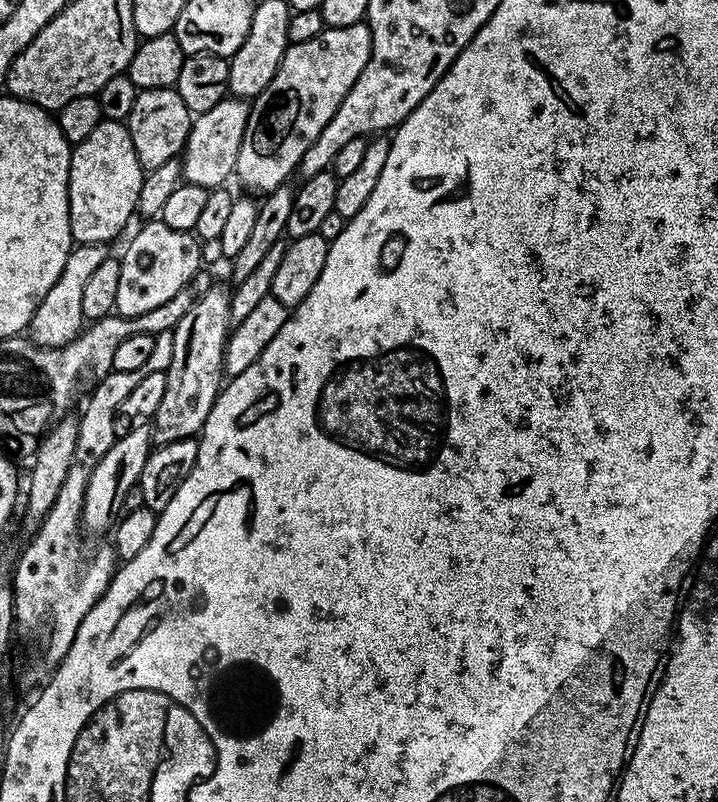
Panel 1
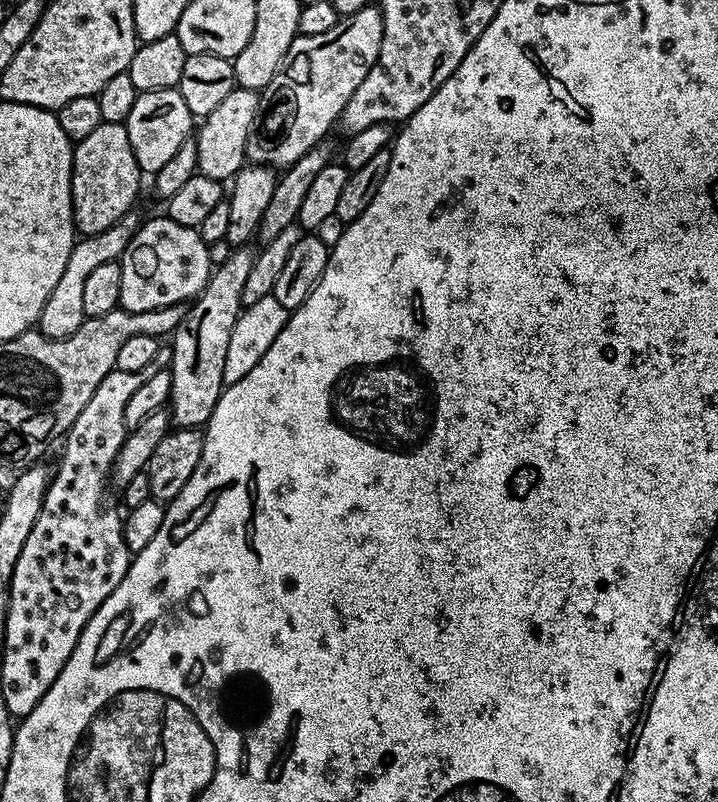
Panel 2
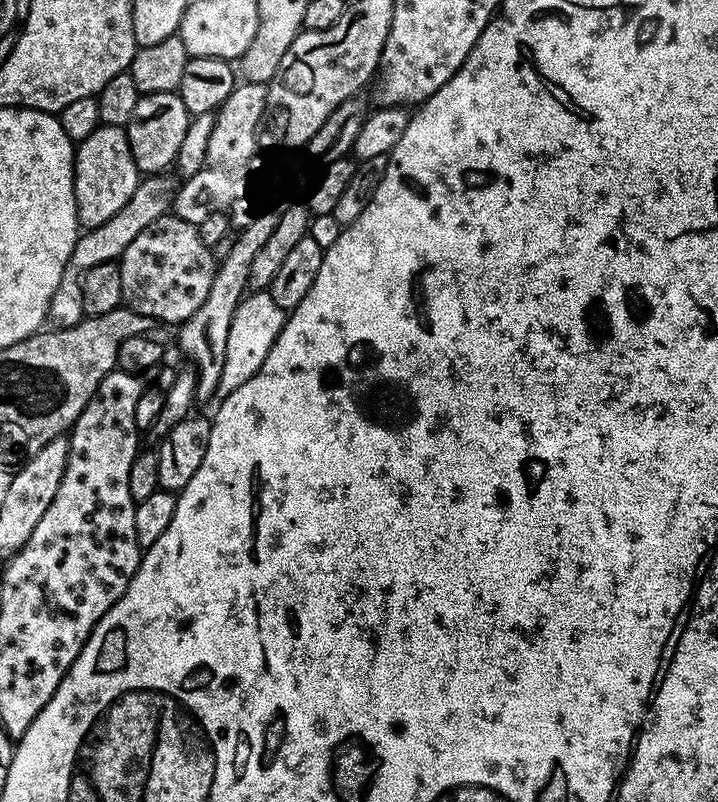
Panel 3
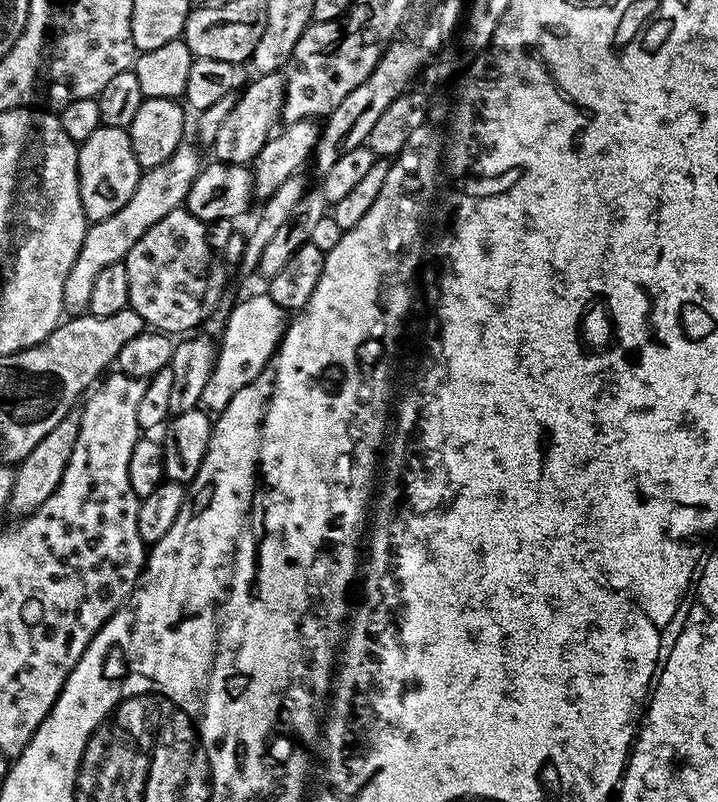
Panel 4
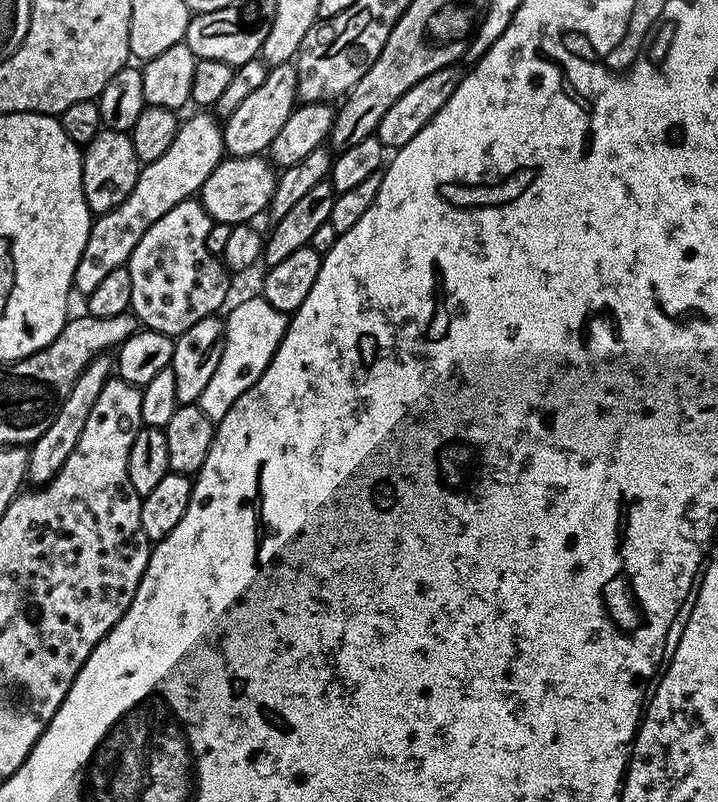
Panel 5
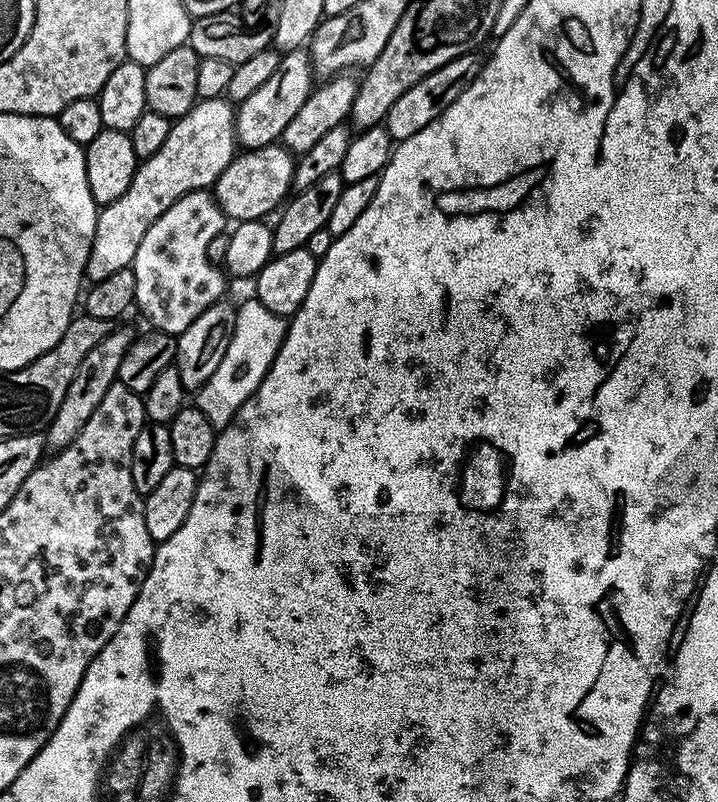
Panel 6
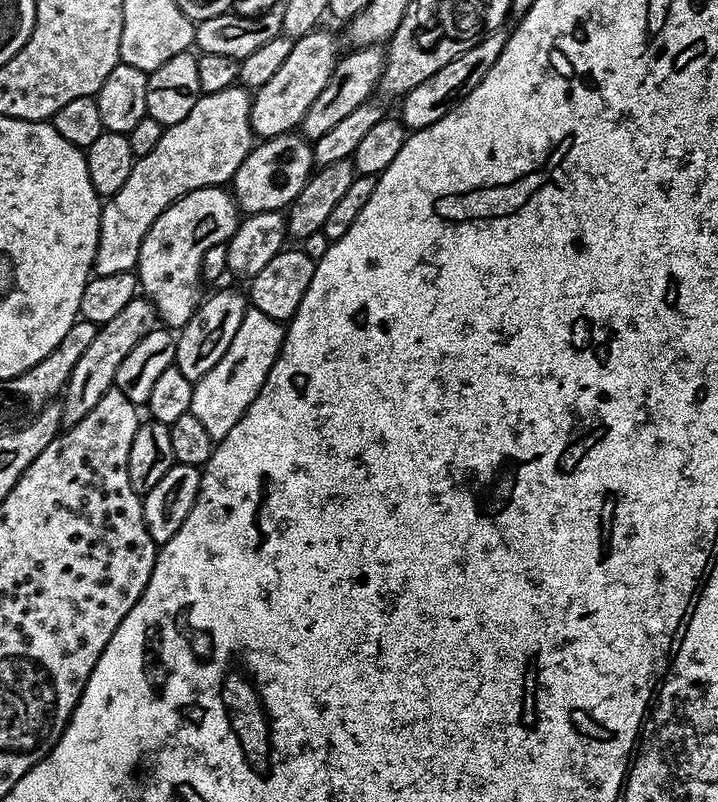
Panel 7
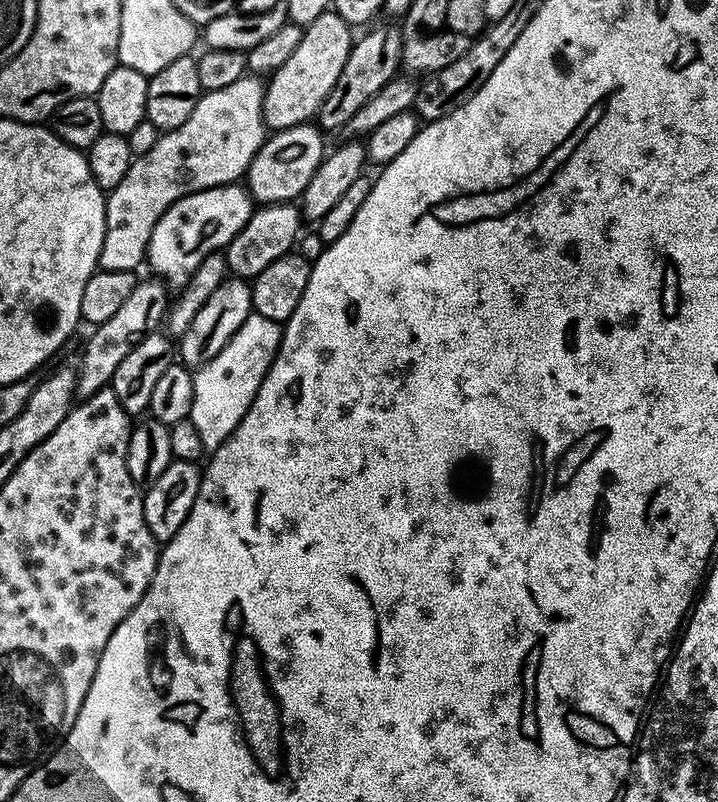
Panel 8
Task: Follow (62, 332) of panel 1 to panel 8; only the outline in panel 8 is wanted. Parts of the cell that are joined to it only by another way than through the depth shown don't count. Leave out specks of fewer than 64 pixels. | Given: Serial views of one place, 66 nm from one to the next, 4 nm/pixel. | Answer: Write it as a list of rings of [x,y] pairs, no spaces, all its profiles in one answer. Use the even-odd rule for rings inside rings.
[[[245,74],[222,90],[204,92],[190,118],[174,130],[163,133],[146,154],[133,159],[126,178],[107,193],[106,234],[102,238],[99,267],[136,272],[148,255],[150,234],[158,218],[181,196],[223,184],[235,184],[247,173],[254,154],[266,139],[262,114],[265,85],[255,75]]]

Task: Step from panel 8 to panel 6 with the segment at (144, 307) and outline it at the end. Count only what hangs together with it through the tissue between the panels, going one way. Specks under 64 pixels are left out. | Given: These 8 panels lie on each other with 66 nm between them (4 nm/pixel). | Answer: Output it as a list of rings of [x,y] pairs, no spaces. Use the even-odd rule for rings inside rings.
[[[113,327],[112,332],[106,334],[106,338],[102,338],[102,342],[98,342],[98,346],[94,346],[94,350],[86,354],[86,358],[82,358],[78,370],[74,370],[74,379],[70,382],[70,387],[66,389],[66,398],[62,398],[62,406],[58,406],[58,414],[54,414],[54,418],[48,423],[46,444],[49,449],[65,448],[70,446],[70,442],[74,442],[74,438],[78,438],[82,426],[90,422],[90,414],[98,410],[98,402],[102,402],[106,390],[110,390],[110,386],[117,383],[122,358],[126,358],[126,350],[130,350],[133,339],[134,332],[130,329]]]

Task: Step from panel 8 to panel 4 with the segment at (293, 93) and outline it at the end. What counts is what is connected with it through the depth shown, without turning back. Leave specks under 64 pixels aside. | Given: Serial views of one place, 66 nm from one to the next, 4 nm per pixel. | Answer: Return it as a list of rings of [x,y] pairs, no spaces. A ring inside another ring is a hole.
[[[266,72],[255,77],[257,80],[236,98],[234,110],[226,117],[226,122],[218,129],[211,151],[216,151],[215,159],[221,164],[251,165],[277,127],[276,119],[281,119],[284,110],[284,78],[280,72]]]

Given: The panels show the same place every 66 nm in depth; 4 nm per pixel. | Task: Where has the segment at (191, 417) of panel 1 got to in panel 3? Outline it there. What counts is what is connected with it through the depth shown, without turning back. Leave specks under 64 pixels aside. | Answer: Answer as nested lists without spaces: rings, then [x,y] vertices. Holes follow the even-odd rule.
[[[263,210],[250,226],[235,233],[230,254],[216,265],[214,282],[210,282],[210,294],[206,294],[206,302],[202,302],[202,306],[198,306],[198,310],[194,310],[194,314],[190,314],[190,318],[179,325],[180,348],[195,371],[196,395],[200,400],[213,399],[216,396],[216,386],[222,376],[222,362],[226,362],[226,337],[230,335],[234,310],[238,310],[241,300],[249,291],[248,279],[254,254],[262,251],[263,244],[270,239],[270,233],[276,225],[277,213],[270,211]]]

